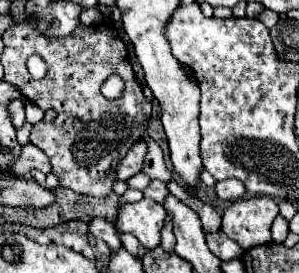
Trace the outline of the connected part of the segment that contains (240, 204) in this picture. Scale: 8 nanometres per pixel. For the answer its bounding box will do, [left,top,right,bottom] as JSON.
[221,195,279,251]

